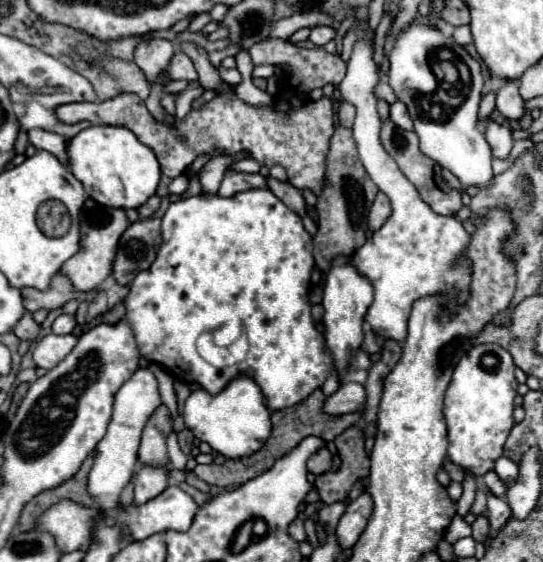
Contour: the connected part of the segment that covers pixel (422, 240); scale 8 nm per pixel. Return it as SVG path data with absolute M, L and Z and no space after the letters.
M360 39L356 43L354 53L348 61L346 77L342 79L338 89L348 103L356 105L354 139L358 145L358 155L370 179L390 199L392 215L352 255L352 265L374 287L374 301L368 307L366 321L384 339L396 339L402 343L406 339L410 309L416 299L426 295L436 295L442 291L456 291L460 293L460 301L466 299L470 269L466 261L462 261L458 267L454 267L454 263L464 253L470 235L466 233L462 223L456 221L456 217L444 217L434 213L422 201L416 187L398 169L396 161L384 151L380 143L382 121L376 113L376 97L374 97L374 85L378 83L378 75L376 75L376 63L372 59L372 53L374 49L366 39Z

